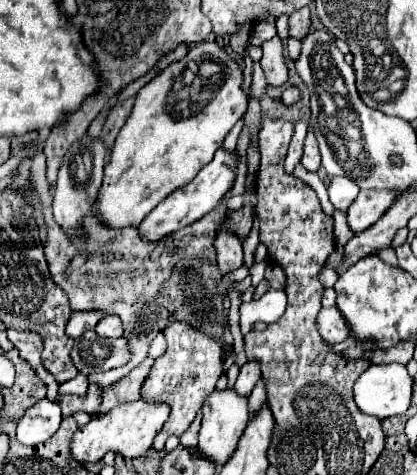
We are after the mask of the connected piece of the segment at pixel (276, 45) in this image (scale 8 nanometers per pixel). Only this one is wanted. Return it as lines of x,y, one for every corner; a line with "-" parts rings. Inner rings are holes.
272,37
272,39
262,44
264,55
260,59
264,75
268,79
270,87
284,87
288,83
288,69
282,57
282,41
280,37

